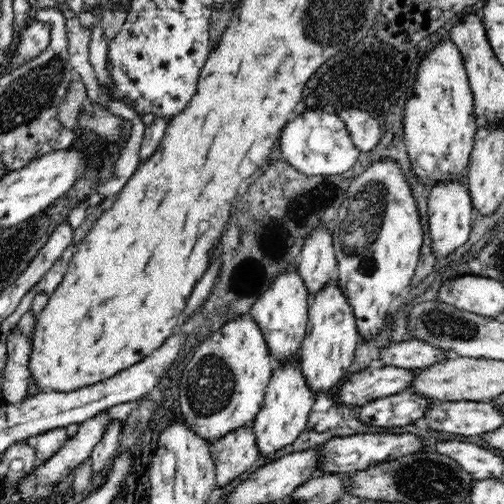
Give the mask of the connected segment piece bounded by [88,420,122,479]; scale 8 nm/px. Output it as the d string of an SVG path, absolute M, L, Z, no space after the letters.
M112 420L106 432L102 435L102 440L98 442L91 452L91 455L88 457L88 463L91 464L93 475L91 479L96 478L101 471L108 468L108 462L115 460L119 454L118 438L121 437L121 426L121 422Z

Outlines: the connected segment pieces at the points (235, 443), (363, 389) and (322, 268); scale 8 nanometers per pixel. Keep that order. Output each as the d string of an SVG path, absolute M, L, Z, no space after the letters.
M252 426L238 429L218 439L211 447L216 487L223 488L246 474L258 460L258 447Z
M375 364L360 374L354 374L344 383L336 406L362 407L367 402L393 396L412 388L415 376L421 370Z
M326 226L314 230L304 242L304 248L300 252L301 260L296 269L310 298L318 295L332 281L338 280L338 261L332 244L332 235Z

